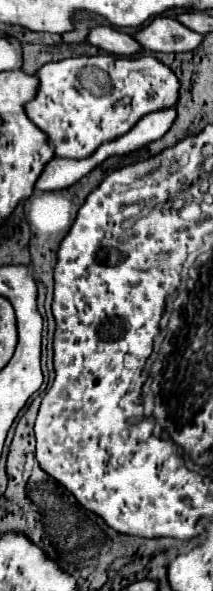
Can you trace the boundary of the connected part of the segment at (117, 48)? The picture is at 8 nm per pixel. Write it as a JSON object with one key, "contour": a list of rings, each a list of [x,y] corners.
{"contour":[[[108,26],[92,28],[88,40],[90,40],[90,44],[106,50],[108,54],[116,54],[116,56],[136,56],[138,52],[144,50],[140,46],[140,42],[136,38],[132,38],[130,34],[124,34],[120,30],[108,28]]]}

